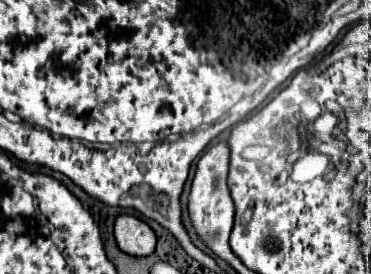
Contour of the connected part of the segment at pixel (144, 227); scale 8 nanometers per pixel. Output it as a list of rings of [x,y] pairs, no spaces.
[[[121,215],[115,221],[115,239],[127,255],[149,257],[155,253],[157,237],[153,229],[133,215]]]

